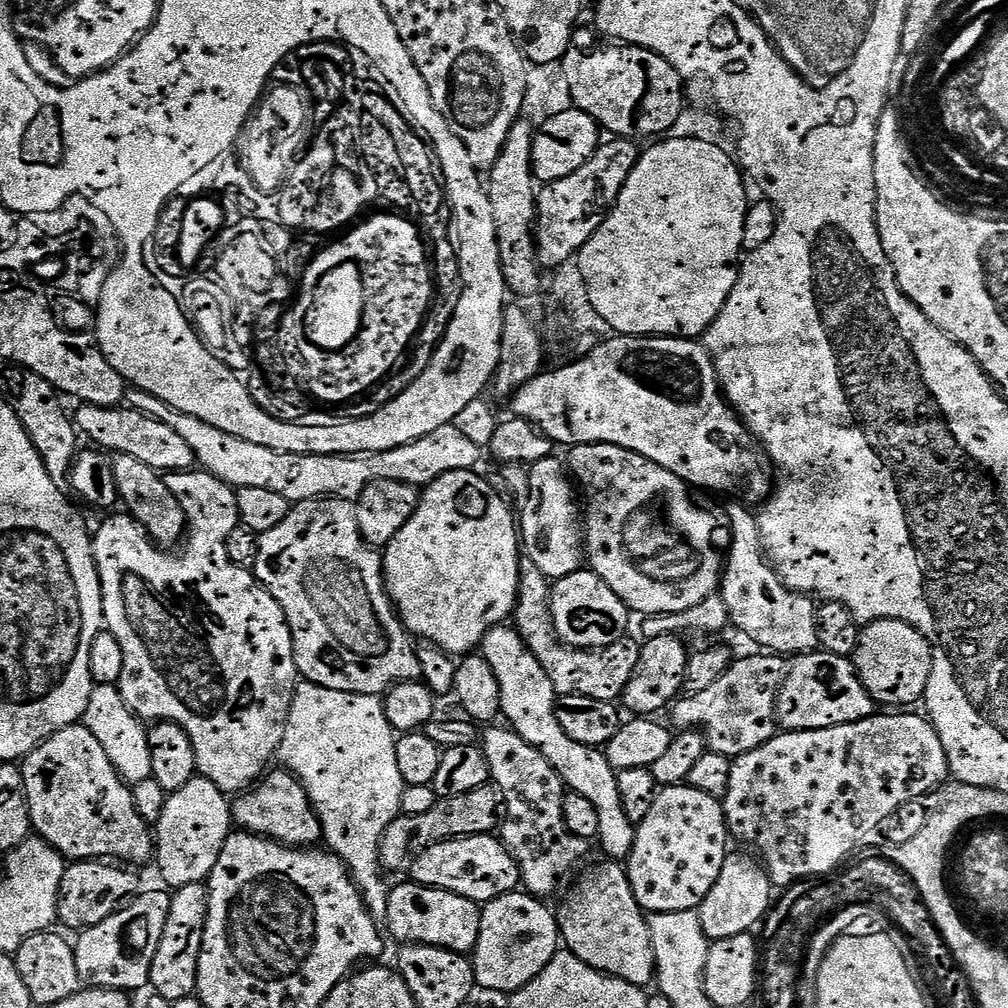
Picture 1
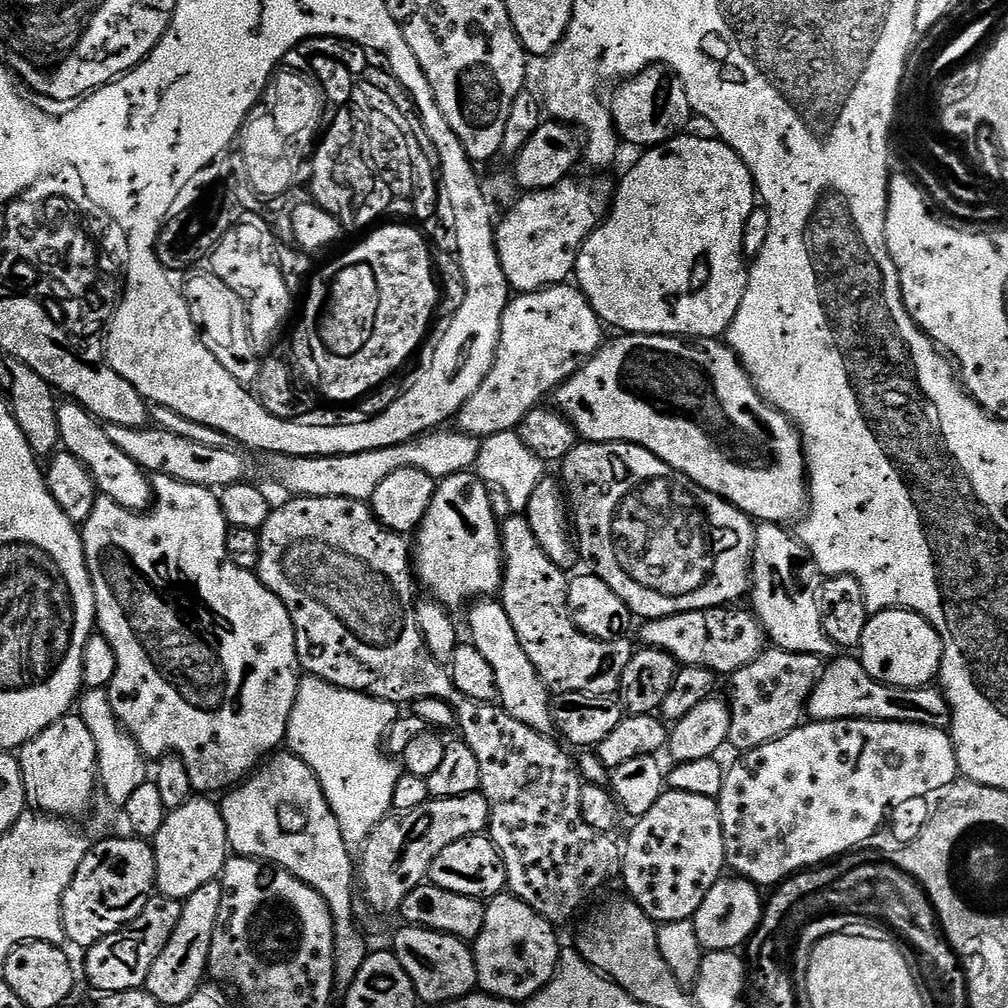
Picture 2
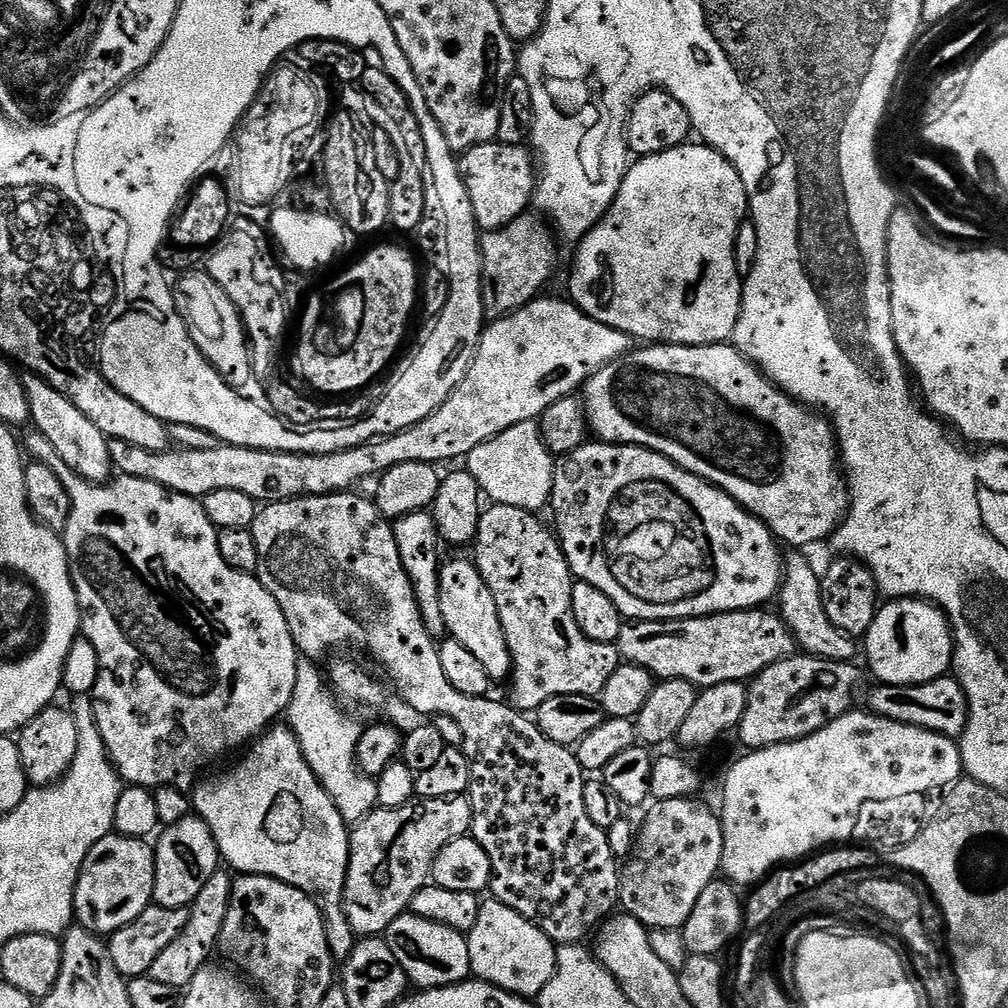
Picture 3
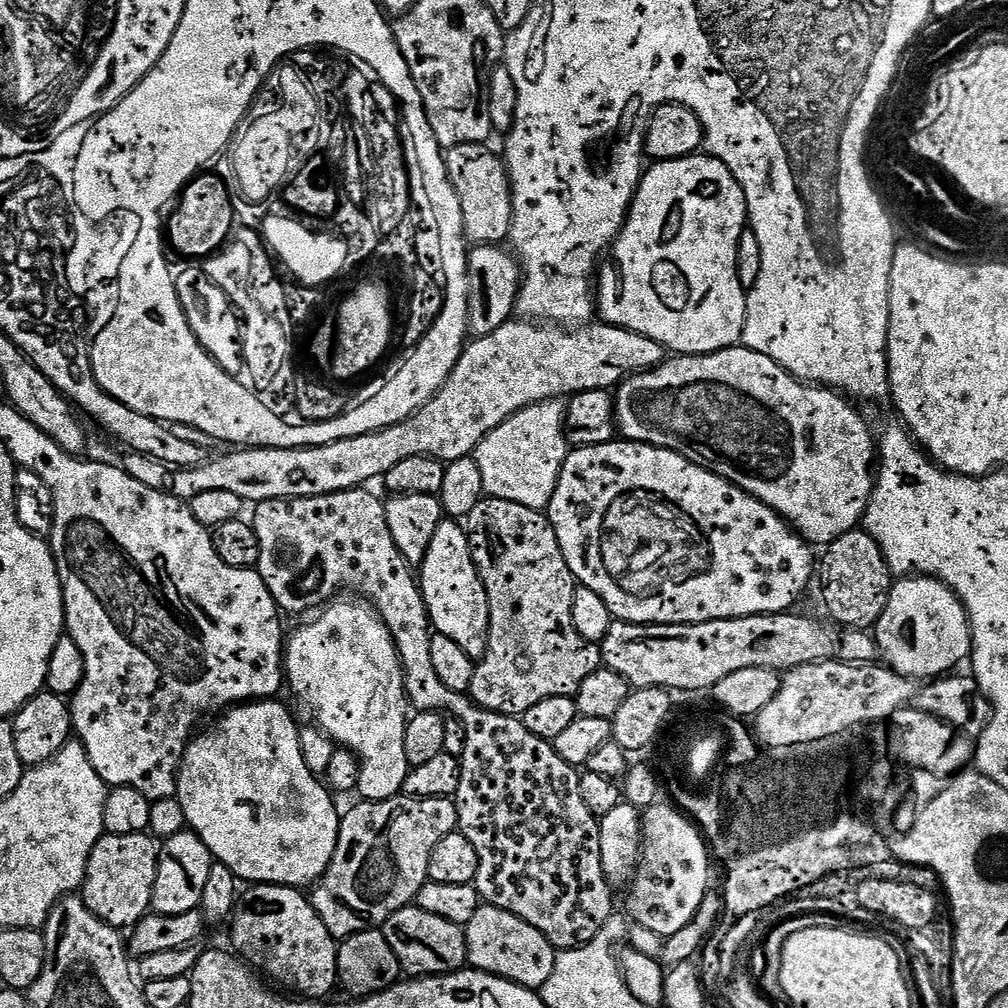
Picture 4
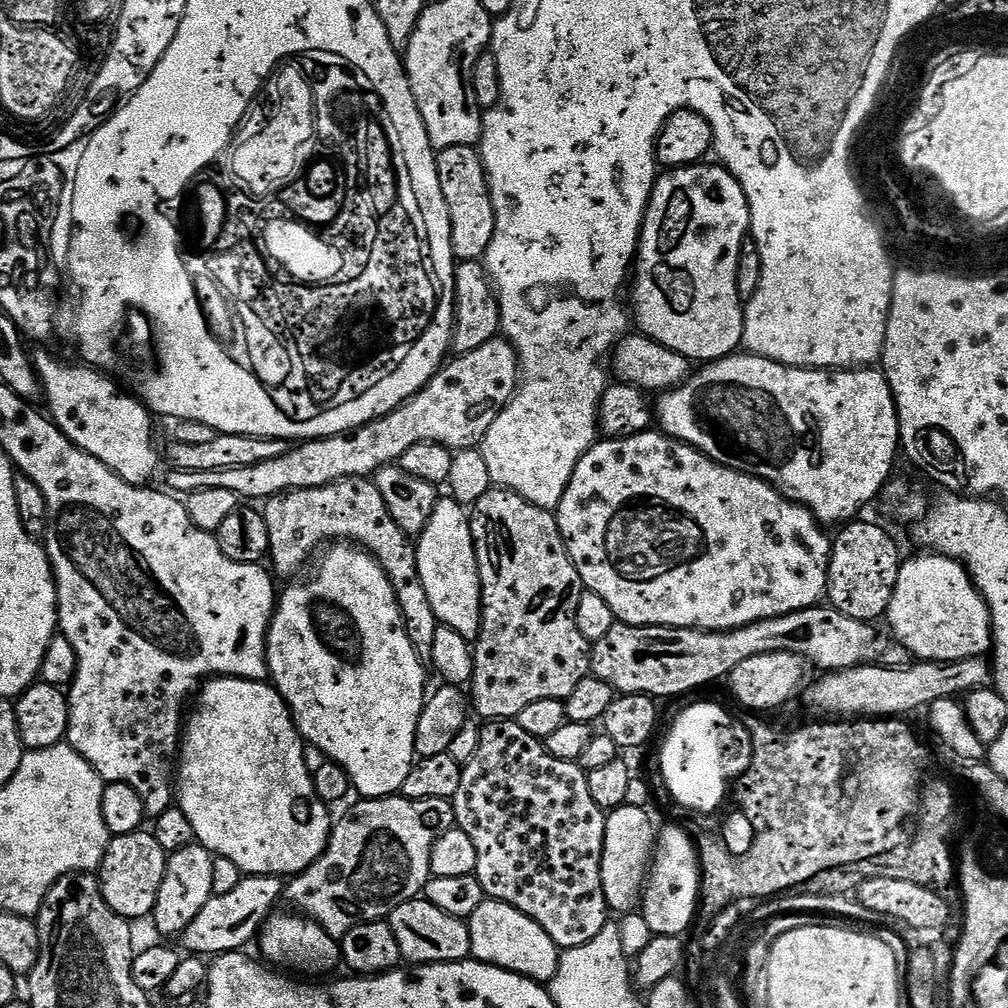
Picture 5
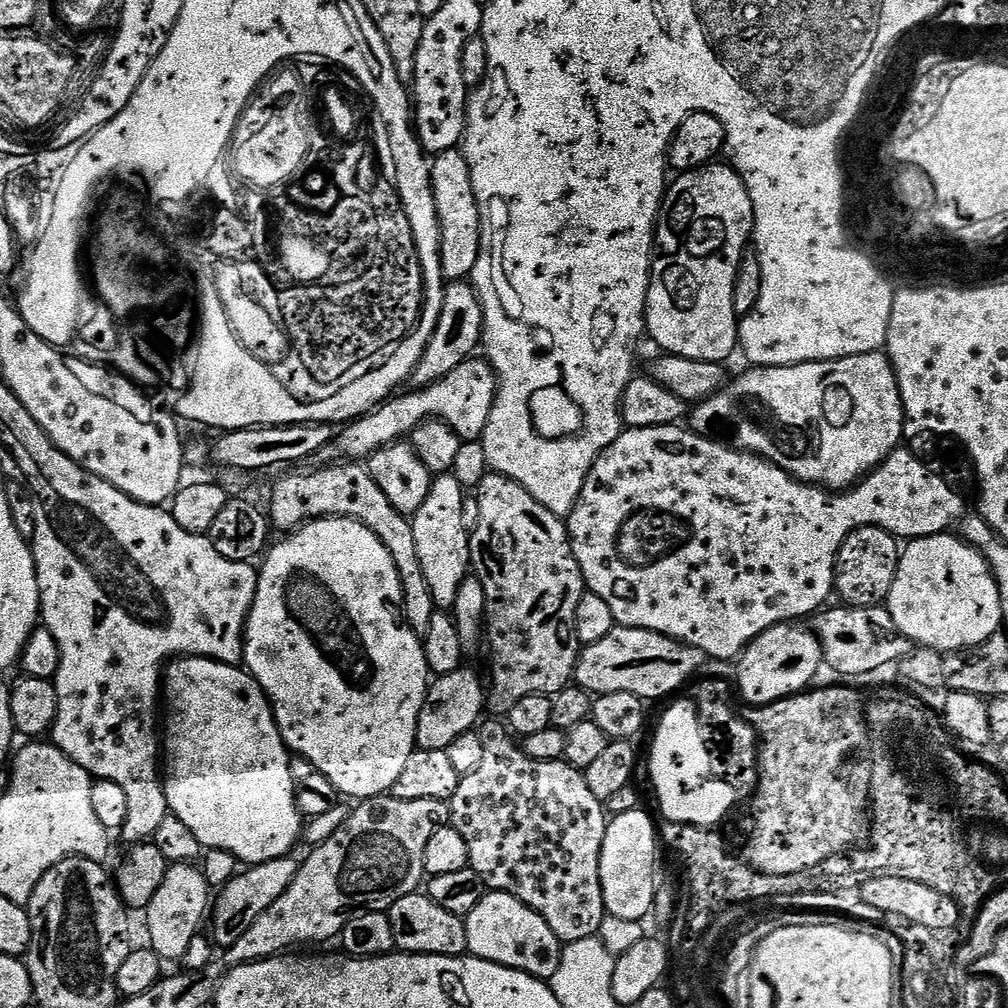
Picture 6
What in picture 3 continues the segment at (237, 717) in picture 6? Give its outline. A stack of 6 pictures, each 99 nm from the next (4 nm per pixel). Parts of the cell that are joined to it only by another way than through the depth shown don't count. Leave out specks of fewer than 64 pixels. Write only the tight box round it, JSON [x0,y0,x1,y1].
[190,726,358,962]

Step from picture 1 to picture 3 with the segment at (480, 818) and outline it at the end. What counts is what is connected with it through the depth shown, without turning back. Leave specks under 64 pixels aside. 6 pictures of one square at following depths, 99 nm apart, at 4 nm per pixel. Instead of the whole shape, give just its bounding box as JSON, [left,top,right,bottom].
[344,795,472,937]

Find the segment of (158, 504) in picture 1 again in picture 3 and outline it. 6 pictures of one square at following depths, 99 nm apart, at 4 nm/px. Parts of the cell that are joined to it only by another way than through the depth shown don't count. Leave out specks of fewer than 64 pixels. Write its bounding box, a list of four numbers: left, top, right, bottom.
[23,374,113,484]

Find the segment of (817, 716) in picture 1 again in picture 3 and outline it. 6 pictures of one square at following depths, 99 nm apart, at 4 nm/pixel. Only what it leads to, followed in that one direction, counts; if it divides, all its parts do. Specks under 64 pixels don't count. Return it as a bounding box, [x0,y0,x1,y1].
[866,676,968,740]

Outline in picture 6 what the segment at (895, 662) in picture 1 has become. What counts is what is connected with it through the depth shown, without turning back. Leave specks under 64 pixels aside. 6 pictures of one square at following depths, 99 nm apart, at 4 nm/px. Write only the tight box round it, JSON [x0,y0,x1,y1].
[886,534,1006,654]

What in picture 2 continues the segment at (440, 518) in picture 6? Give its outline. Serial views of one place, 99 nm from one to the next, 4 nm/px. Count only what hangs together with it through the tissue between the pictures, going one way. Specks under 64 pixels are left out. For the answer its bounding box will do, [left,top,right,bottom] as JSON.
[468,598,554,733]

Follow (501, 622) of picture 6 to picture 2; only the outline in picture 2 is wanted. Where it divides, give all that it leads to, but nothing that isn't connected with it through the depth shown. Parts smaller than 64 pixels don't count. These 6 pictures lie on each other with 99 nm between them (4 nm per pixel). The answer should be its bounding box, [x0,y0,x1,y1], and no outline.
[498,514,634,697]

